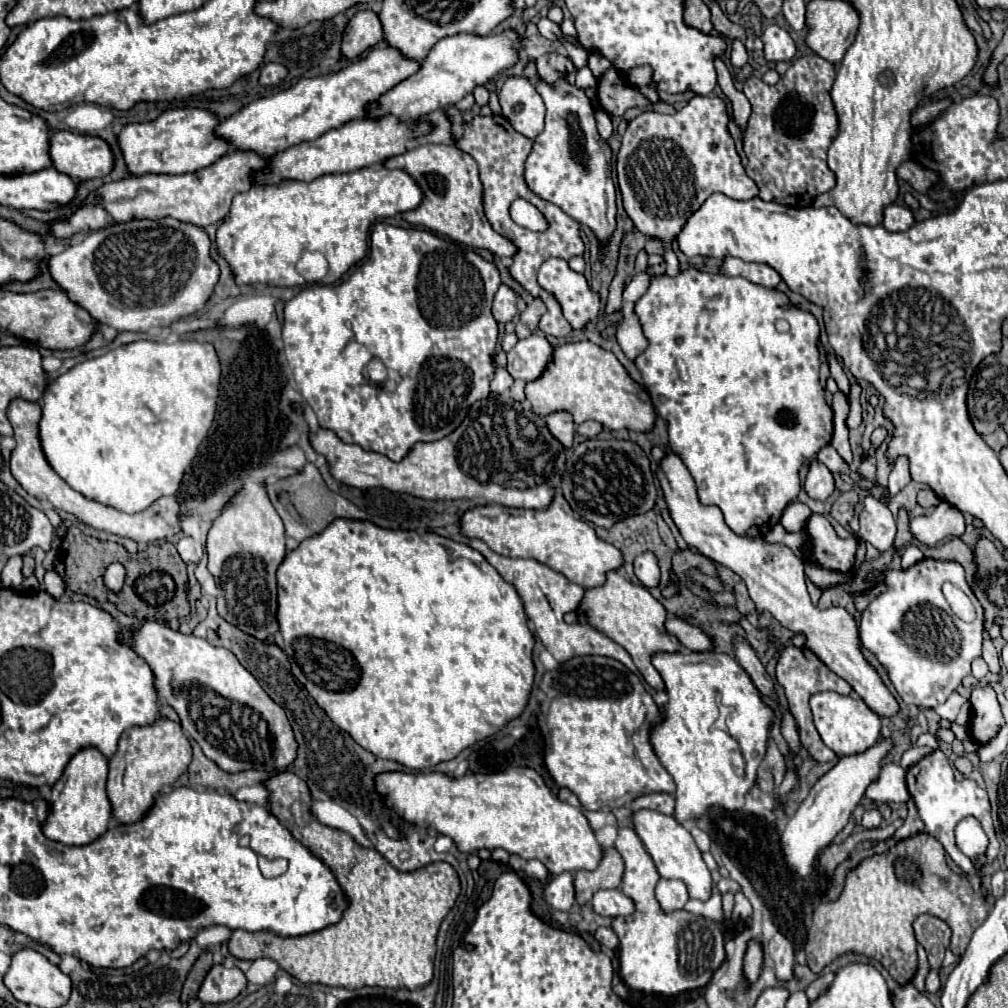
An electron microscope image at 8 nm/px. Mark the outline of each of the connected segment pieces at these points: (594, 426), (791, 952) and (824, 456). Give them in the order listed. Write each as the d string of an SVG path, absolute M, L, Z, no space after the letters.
M589 420L589 422L579 424L579 426L577 426L577 432L579 432L581 436L585 436L585 438L595 438L595 436L601 432L601 424Z
M778 931L767 943L765 952L775 962L775 976L781 984L793 978L793 964L795 964L795 950L792 941Z
M831 444L819 450L817 460L819 460L819 462L823 462L831 472L839 472L839 474L849 474L849 472L851 472L851 470L849 470L849 466L845 464L845 460L837 454L837 450L835 450Z

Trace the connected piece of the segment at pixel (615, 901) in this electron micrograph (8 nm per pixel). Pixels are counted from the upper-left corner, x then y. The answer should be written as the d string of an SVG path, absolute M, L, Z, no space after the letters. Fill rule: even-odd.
M619 888L599 890L593 896L593 910L601 916L629 916L635 912L635 902L627 898Z

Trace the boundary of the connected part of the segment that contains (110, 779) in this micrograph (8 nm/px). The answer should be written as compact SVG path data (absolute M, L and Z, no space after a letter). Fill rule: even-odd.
M157 720L151 726L135 726L125 730L117 752L109 758L107 776L107 796L111 802L111 814L117 824L135 824L147 816L161 788L175 784L175 780L187 770L189 762L191 746L177 722Z

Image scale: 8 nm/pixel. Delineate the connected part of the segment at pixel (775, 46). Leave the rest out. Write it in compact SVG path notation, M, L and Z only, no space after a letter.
M771 24L763 30L761 36L763 44L765 44L765 60L769 62L791 62L791 58L795 56L795 42L791 40L789 32L779 28L777 24Z

